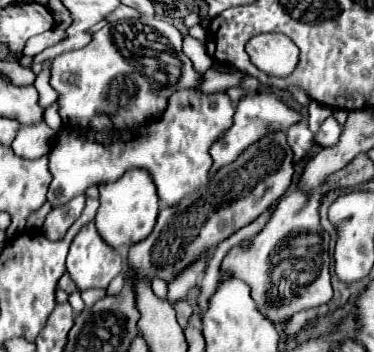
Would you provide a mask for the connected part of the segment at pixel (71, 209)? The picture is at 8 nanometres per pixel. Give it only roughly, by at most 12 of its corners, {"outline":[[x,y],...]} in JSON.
{"outline":[[85,195],[51,209],[41,233],[59,241],[85,207]]}

